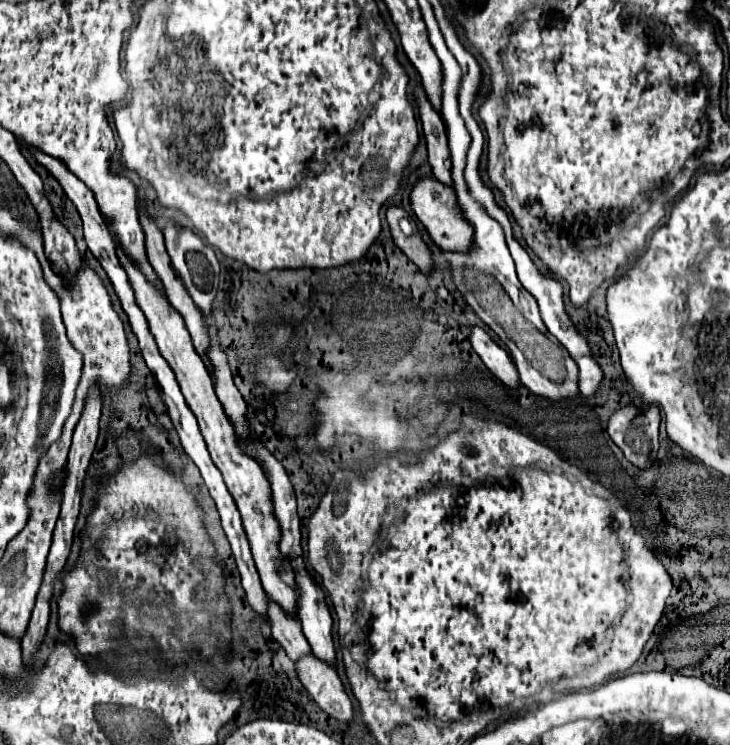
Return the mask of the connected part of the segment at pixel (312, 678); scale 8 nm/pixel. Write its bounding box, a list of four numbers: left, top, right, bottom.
[295,654,353,722]

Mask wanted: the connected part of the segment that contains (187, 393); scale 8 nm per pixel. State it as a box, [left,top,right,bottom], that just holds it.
[117,248,297,616]

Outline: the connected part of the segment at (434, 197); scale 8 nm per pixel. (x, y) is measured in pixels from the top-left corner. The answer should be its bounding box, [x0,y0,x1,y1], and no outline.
[411,176,473,252]

